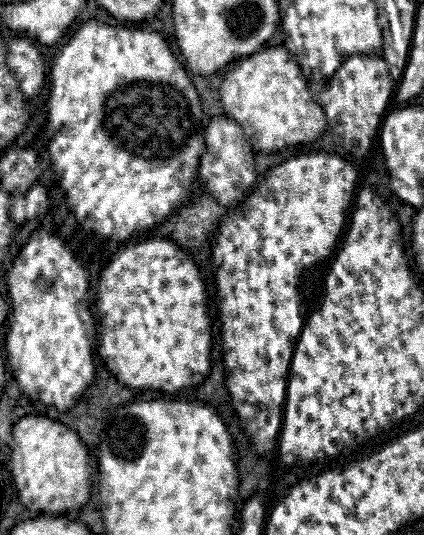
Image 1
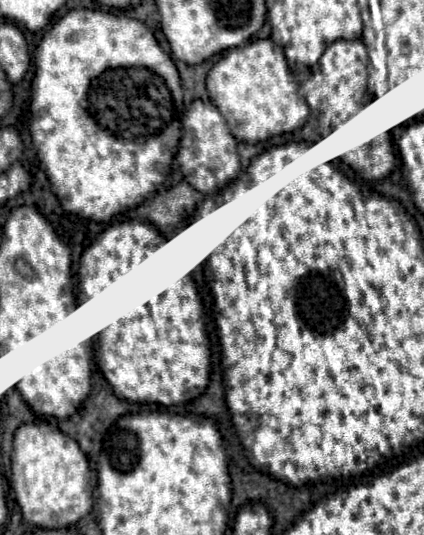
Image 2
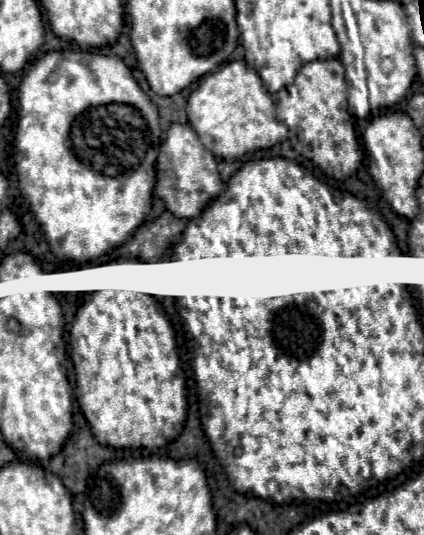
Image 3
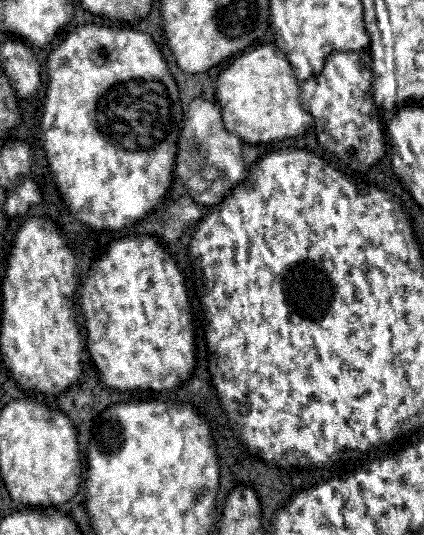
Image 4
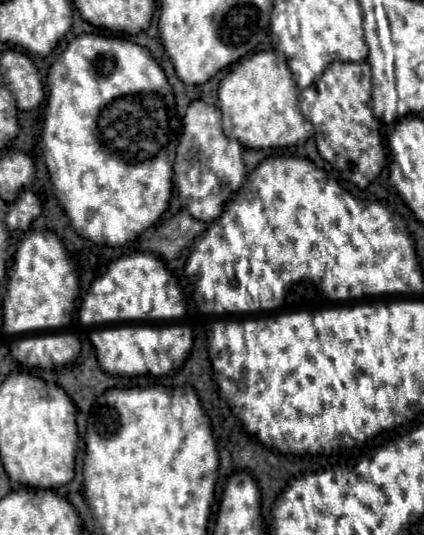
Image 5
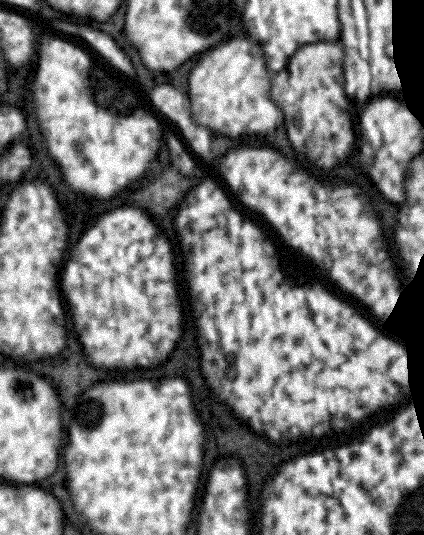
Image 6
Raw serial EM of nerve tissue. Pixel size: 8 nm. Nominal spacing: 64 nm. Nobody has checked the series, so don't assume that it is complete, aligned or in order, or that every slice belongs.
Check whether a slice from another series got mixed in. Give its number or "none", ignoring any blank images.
none

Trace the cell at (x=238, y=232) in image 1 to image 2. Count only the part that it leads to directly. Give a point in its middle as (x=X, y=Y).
(x=336, y=353)

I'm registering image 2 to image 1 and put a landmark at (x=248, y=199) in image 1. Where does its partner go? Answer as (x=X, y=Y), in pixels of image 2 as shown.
(x=229, y=188)

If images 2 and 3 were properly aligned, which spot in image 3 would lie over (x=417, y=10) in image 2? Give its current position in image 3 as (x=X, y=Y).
(x=394, y=27)

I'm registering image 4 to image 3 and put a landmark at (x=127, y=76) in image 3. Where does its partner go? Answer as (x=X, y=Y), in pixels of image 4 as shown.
(x=156, y=51)

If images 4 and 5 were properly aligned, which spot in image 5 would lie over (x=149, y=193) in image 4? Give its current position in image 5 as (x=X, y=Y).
(x=150, y=208)

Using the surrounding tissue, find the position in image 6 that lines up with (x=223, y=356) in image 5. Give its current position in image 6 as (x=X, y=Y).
(x=214, y=346)

